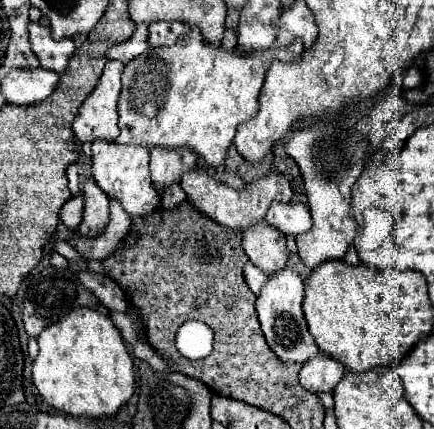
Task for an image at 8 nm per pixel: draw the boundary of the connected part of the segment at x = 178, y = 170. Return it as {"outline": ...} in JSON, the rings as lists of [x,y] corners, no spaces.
{"outline":[[[154,147],[150,151],[150,171],[152,183],[158,193],[162,193],[172,183],[178,183],[180,177],[198,167],[198,157],[190,155],[190,151],[162,151],[162,147]]]}

